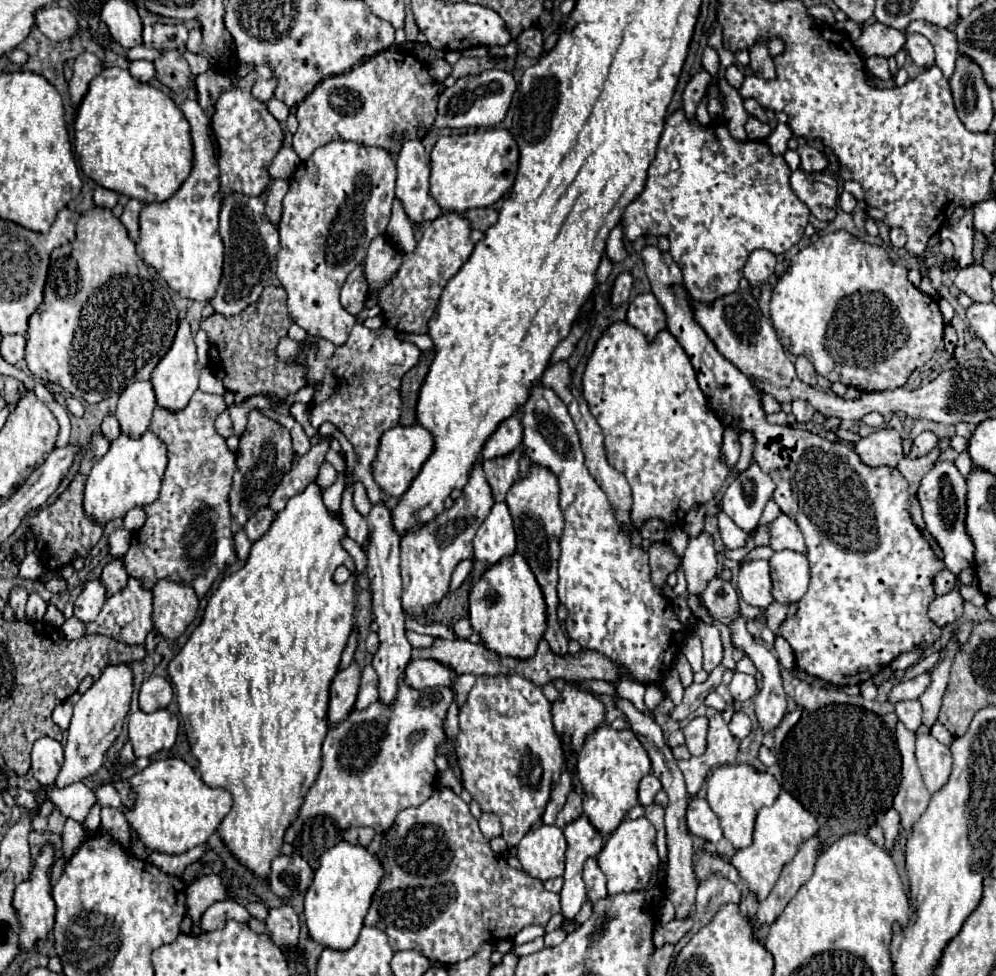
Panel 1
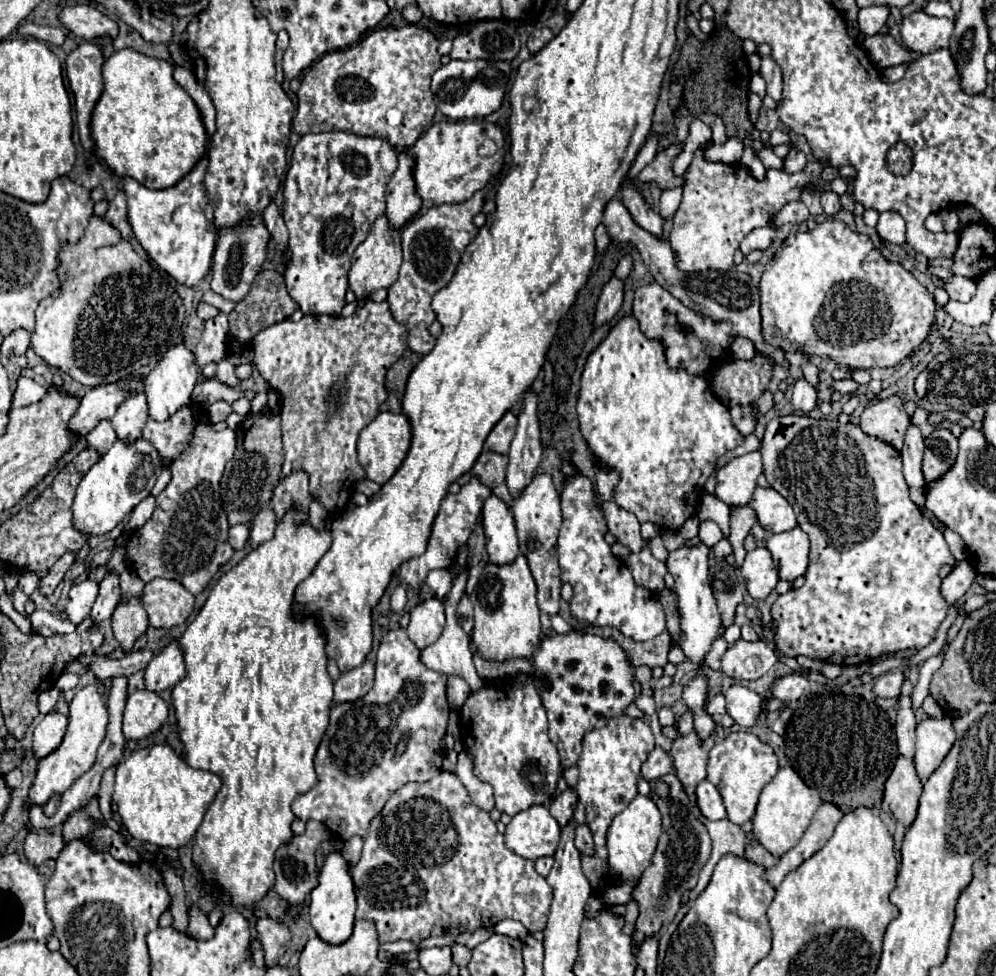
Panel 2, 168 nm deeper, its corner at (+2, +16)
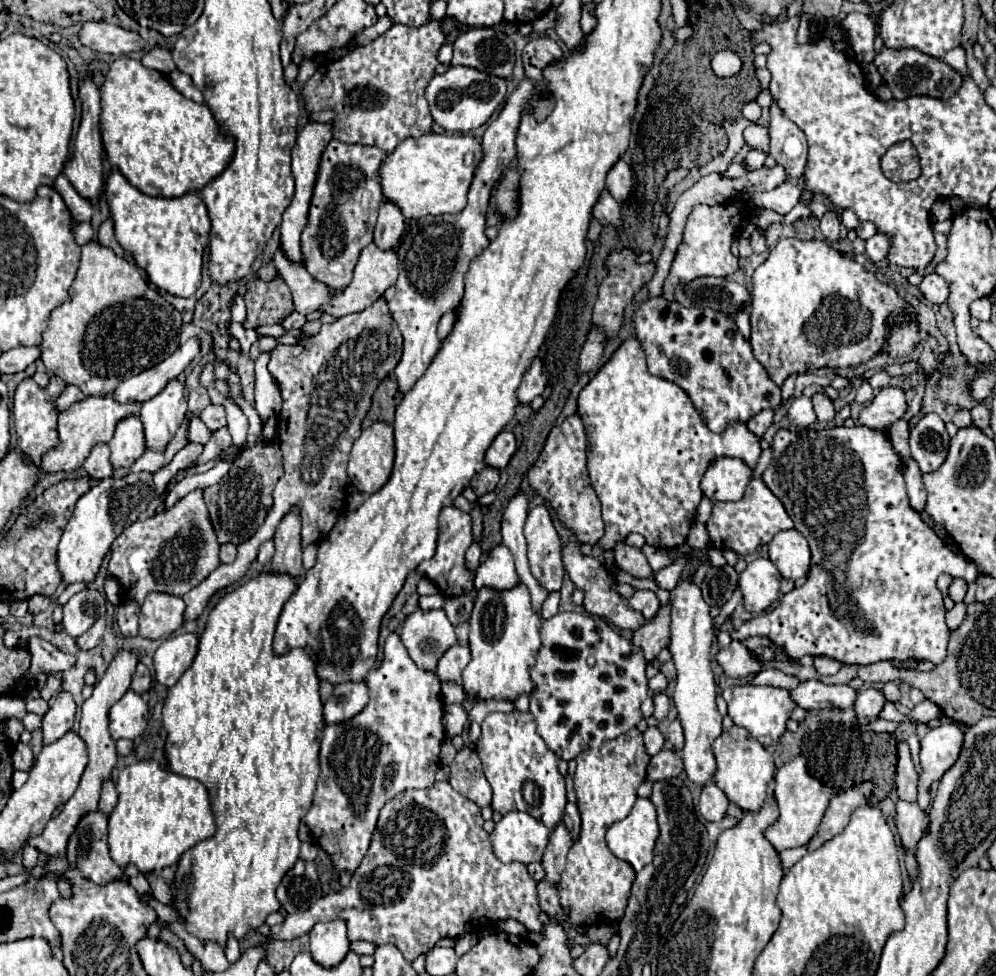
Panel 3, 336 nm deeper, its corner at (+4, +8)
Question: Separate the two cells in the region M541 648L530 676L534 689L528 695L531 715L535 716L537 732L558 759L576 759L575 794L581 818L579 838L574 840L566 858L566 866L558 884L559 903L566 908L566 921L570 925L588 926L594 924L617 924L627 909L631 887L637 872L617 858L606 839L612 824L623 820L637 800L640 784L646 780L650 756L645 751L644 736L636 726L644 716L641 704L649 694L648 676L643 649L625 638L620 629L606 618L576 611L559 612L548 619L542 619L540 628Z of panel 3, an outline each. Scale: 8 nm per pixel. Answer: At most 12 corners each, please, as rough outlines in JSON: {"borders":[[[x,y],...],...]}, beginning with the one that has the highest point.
{"borders":[[[606,618],[542,619],[528,695],[558,759],[636,727],[643,649]],[[633,727],[576,758],[558,884],[570,925],[617,924],[637,872],[606,839],[646,780]]]}

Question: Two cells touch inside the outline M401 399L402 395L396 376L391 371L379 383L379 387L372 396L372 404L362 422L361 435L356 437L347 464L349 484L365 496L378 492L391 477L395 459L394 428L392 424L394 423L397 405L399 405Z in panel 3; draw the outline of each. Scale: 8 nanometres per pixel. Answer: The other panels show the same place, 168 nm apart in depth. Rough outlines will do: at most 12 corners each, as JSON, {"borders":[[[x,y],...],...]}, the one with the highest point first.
{"borders":[[[393,371],[379,383],[362,429],[393,424],[402,395]],[[375,422],[356,437],[347,475],[363,495],[394,466],[394,428]]]}

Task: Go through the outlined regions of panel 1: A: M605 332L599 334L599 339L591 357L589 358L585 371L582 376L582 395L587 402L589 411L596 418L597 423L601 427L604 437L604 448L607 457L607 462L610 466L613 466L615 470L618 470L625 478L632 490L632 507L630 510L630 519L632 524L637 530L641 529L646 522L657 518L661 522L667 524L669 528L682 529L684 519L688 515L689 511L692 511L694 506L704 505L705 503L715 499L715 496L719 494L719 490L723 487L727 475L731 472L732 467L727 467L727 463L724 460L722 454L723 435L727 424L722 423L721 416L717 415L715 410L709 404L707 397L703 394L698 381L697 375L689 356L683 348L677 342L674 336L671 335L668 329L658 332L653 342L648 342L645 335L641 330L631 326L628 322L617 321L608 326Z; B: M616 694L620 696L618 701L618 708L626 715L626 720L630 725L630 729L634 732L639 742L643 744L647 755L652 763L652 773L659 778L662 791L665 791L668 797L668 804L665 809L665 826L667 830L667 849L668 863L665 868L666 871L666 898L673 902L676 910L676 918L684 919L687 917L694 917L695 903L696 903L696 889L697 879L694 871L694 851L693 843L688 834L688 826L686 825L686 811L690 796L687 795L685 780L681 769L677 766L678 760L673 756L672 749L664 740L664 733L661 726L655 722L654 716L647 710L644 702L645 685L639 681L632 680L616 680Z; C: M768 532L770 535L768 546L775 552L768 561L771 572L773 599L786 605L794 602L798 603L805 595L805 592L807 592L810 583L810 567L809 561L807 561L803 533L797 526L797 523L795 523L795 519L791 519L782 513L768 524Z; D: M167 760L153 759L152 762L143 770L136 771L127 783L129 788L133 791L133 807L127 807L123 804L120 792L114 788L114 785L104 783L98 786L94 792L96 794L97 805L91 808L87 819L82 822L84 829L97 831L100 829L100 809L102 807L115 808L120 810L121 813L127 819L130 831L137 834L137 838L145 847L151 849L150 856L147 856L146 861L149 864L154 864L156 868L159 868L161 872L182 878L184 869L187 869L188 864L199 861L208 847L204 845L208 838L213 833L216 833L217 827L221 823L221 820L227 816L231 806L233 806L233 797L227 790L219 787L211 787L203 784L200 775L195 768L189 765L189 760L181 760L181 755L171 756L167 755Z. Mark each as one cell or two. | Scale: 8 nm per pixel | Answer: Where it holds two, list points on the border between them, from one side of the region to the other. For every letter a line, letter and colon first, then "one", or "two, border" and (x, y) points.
A: one
B: two, border (621, 699), (626, 698), (639, 710), (648, 712)
C: two, border (775, 552), (780, 549), (791, 549), (805, 553)
D: two, border (203, 845), (199, 844), (177, 854), (152, 851)

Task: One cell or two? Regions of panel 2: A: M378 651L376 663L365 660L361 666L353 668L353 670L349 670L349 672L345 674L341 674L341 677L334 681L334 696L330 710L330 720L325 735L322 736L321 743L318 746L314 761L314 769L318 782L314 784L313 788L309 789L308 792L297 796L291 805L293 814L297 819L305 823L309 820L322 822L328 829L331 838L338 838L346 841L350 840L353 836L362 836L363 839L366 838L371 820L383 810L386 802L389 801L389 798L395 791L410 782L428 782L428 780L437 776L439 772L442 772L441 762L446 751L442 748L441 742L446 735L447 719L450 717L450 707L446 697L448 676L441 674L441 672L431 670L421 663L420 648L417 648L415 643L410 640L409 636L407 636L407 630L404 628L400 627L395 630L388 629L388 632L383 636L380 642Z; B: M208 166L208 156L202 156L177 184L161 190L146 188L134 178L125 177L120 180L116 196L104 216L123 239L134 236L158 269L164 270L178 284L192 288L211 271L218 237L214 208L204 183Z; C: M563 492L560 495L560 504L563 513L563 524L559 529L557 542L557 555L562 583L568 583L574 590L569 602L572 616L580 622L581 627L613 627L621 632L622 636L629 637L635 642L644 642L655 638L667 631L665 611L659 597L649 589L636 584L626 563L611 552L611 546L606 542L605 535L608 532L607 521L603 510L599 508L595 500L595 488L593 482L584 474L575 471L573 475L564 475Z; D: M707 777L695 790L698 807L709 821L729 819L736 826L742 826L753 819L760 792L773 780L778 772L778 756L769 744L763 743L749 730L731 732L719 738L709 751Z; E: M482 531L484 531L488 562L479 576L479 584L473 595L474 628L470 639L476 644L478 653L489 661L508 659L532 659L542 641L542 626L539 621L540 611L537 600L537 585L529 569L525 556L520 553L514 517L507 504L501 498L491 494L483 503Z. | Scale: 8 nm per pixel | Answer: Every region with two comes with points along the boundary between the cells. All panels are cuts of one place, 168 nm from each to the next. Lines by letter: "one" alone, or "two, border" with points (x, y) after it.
A: two, border (376, 663), (373, 684), (367, 693), (352, 701), (344, 701), (332, 705)
B: two, border (120, 186), (126, 196), (126, 215), (133, 235)
C: one
D: two, border (706, 778), (722, 798), (726, 816)
E: two, border (520, 553), (507, 563), (499, 564), (488, 561)

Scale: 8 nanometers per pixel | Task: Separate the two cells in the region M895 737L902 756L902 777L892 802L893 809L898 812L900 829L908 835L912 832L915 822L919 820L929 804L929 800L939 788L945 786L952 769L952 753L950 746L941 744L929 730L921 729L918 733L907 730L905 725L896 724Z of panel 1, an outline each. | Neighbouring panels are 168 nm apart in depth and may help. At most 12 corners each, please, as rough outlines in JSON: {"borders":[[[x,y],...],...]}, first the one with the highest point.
{"borders":[[[894,731],[902,777],[892,807],[908,835],[925,812],[927,791],[916,759],[916,733]],[[916,733],[916,759],[927,791],[945,786],[950,746]]]}

